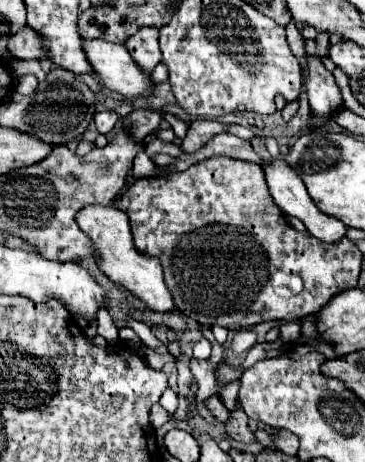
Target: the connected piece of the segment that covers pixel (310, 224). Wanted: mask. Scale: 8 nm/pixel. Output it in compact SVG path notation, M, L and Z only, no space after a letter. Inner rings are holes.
M281 154L275 156L275 158L271 158L269 162L263 162L263 170L265 170L265 178L267 178L269 192L271 192L273 200L275 200L275 204L283 210L283 214L299 218L299 220L305 224L307 232L309 232L311 236L323 240L323 242L337 242L337 240L341 240L341 238L345 236L345 224L339 222L337 218L331 218L329 214L323 214L323 212L313 204L311 196L309 196L307 190L305 190L303 180L301 180L299 174L295 172L295 168L291 168L291 166L285 164L285 158L283 158Z

